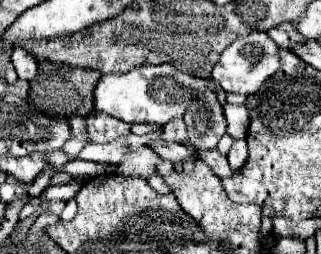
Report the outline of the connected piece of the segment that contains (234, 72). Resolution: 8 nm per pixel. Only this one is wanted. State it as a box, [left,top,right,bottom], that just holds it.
[211,31,279,95]

